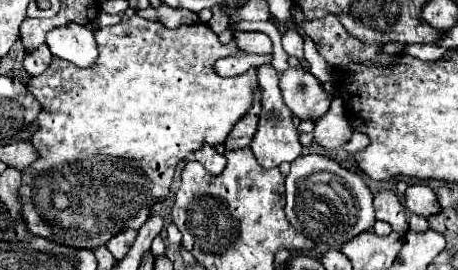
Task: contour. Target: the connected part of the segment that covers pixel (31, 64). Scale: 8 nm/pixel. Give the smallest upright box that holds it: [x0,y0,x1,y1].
[25,45,53,75]

